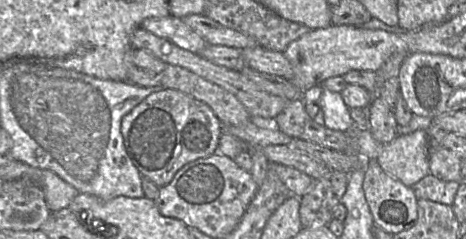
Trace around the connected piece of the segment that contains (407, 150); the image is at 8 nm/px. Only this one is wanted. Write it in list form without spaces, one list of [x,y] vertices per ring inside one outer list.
[[[426,131],[397,135],[393,141],[383,145],[376,162],[387,175],[411,187],[429,175]]]

